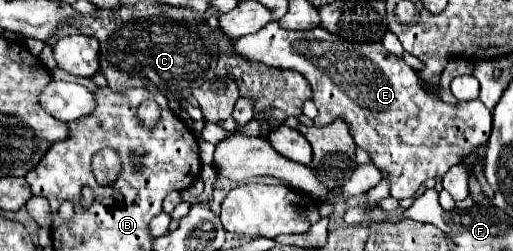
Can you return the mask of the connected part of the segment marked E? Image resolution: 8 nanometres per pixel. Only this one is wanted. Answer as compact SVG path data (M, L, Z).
M272 20L254 34L234 38L232 50L250 62L262 62L272 68L300 72L310 82L314 94L312 100L318 108L314 124L324 126L336 118L344 120L356 146L370 152L370 160L382 168L384 176L390 174L390 194L396 200L414 198L428 178L442 178L452 166L462 162L462 156L468 156L476 146L486 144L490 138L492 112L480 100L458 102L458 106L436 100L420 86L416 72L406 66L402 58L396 58L384 50L382 44L350 44L338 36L330 36L330 32L320 26L312 30L290 32Z

